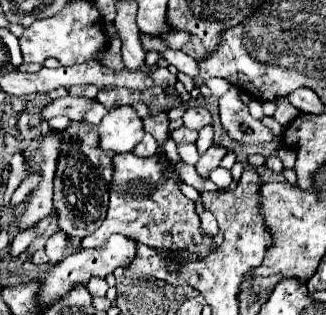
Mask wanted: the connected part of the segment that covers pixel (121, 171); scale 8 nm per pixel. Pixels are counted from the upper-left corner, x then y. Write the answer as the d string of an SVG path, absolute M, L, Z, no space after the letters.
M134 153L114 155L112 159L114 175L110 183L110 205L102 227L86 237L80 247L94 249L100 247L112 233L122 233L138 245L166 247L172 251L186 251L194 255L208 255L214 251L212 237L202 237L200 219L194 203L180 191L180 175L170 159L160 159L158 155L142 159Z

